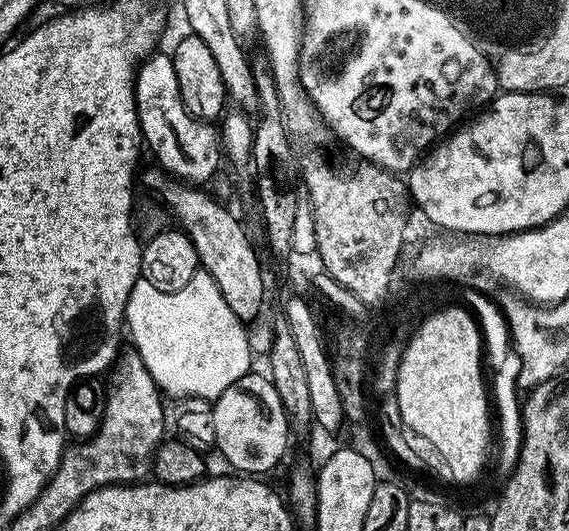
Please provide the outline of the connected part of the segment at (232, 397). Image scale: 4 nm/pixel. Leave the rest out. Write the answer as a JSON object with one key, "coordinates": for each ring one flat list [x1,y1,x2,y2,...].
{"coordinates":[[248,372,241,380,229,384,221,396,214,399,210,407,213,430,215,432,214,449,223,453,223,458,232,466,232,471,243,476,267,476,271,469,283,458,287,450,287,436,289,437,289,415,283,407,281,396,278,395,270,377,263,378,256,372]]}

